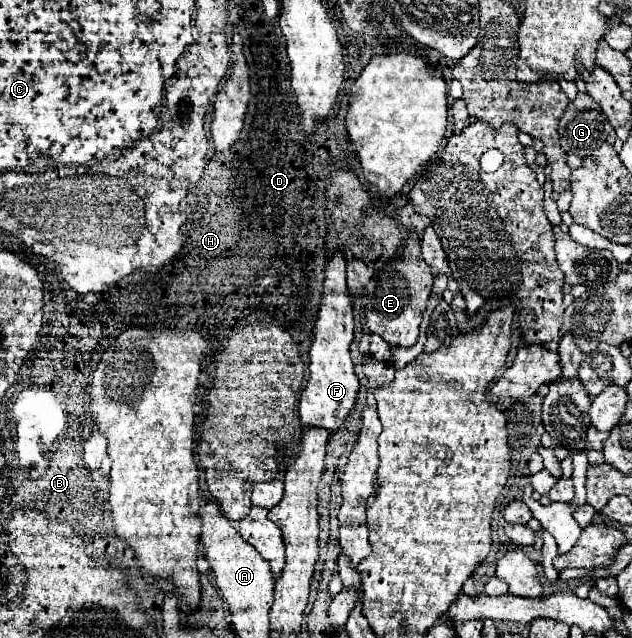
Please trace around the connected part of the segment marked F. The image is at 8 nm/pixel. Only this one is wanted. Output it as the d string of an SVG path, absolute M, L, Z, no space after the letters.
M335 254L327 264L319 318L315 322L313 334L315 338L309 350L311 374L309 374L307 388L301 394L299 416L301 416L303 428L319 426L319 428L325 428L329 434L335 434L345 426L349 412L357 404L357 392L359 392L359 380L353 372L350 355L350 345L353 340L353 304L347 292L345 258L341 254Z

